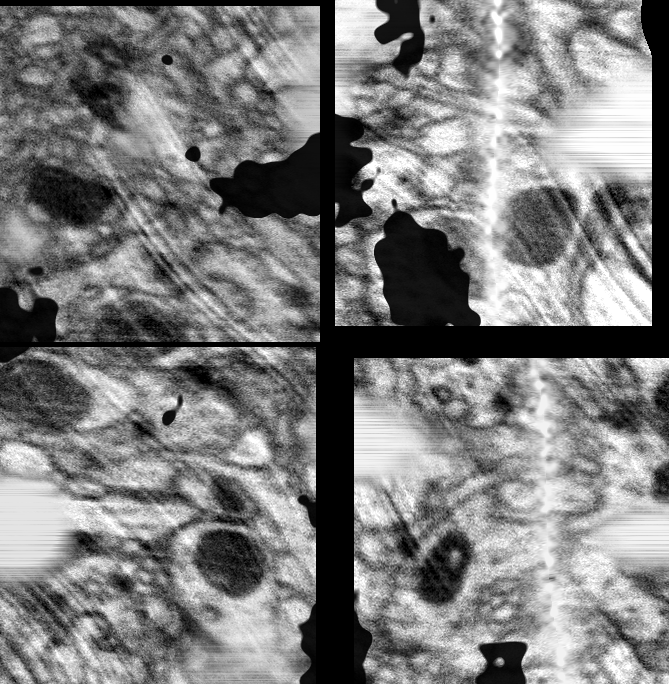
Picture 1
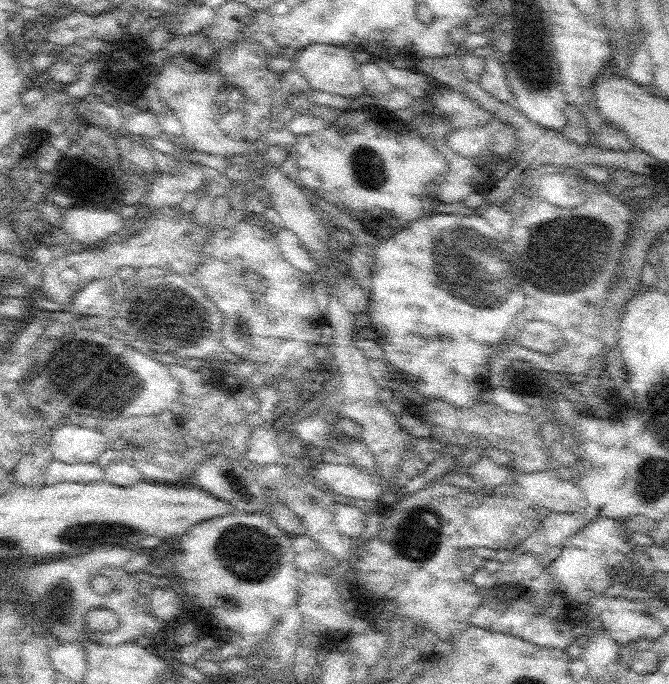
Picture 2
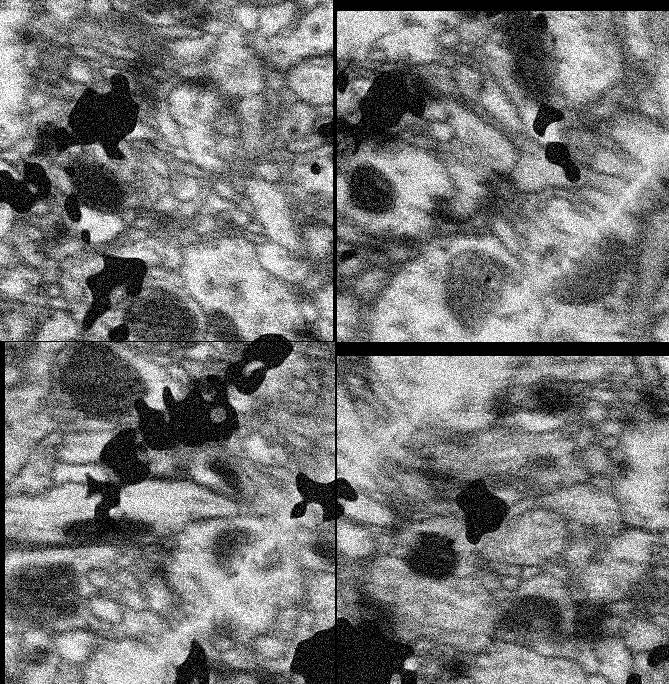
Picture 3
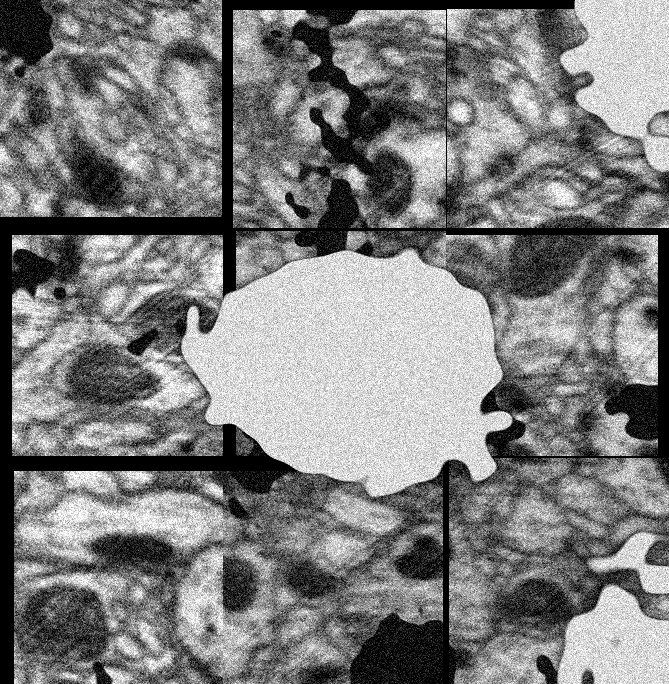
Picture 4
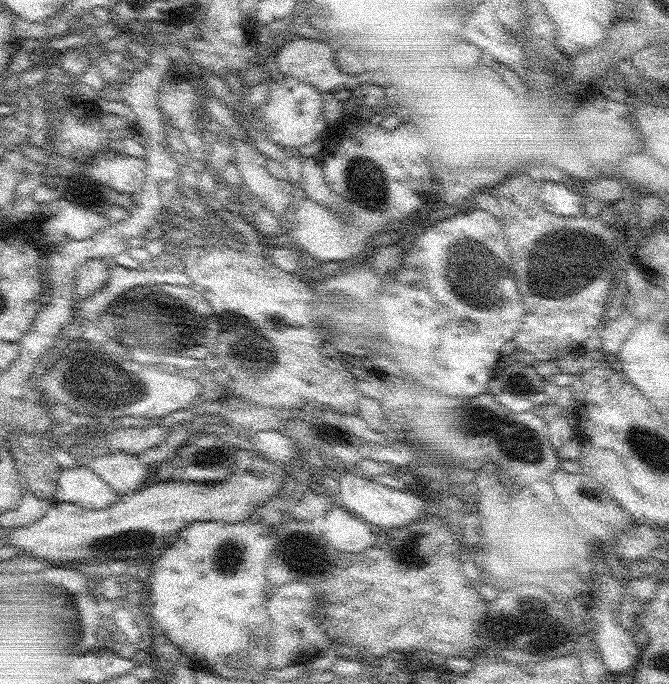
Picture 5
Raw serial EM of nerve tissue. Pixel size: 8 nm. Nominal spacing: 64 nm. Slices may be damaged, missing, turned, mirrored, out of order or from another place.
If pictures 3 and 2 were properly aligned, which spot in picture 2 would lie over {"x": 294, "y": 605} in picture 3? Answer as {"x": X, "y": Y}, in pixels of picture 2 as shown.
{"x": 286, "y": 609}

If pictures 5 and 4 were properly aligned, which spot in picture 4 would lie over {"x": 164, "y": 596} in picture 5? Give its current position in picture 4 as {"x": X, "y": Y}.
{"x": 185, "y": 617}

